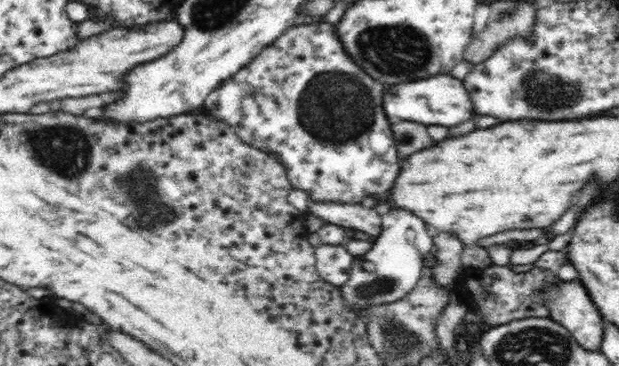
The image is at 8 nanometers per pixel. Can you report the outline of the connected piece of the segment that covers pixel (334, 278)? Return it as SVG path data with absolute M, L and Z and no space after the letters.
M323 244L315 248L315 260L321 278L339 289L348 279L354 257L348 253L345 244Z

